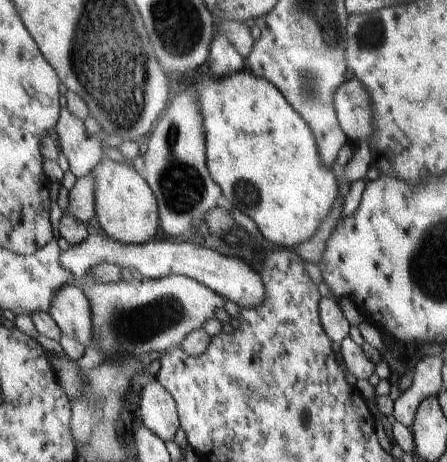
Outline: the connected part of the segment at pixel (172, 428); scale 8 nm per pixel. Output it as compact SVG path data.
M156 379L145 380L143 383L140 414L146 428L160 440L174 440L174 434L180 427L176 402Z

